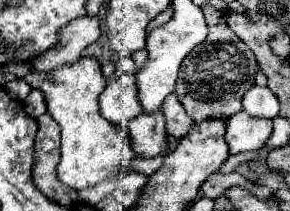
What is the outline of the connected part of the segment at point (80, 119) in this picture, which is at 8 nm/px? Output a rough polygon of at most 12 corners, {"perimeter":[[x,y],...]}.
{"perimeter":[[84,56],[24,80],[60,126],[58,178],[74,188],[136,154],[106,122],[100,62]]}

